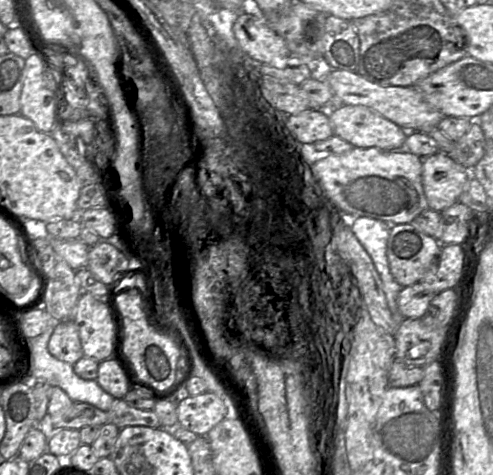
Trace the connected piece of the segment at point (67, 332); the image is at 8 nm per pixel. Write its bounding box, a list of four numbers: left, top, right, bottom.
[48,318,84,365]

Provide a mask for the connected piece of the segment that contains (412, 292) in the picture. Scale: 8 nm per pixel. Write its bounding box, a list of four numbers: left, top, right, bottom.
[397,282,436,319]

